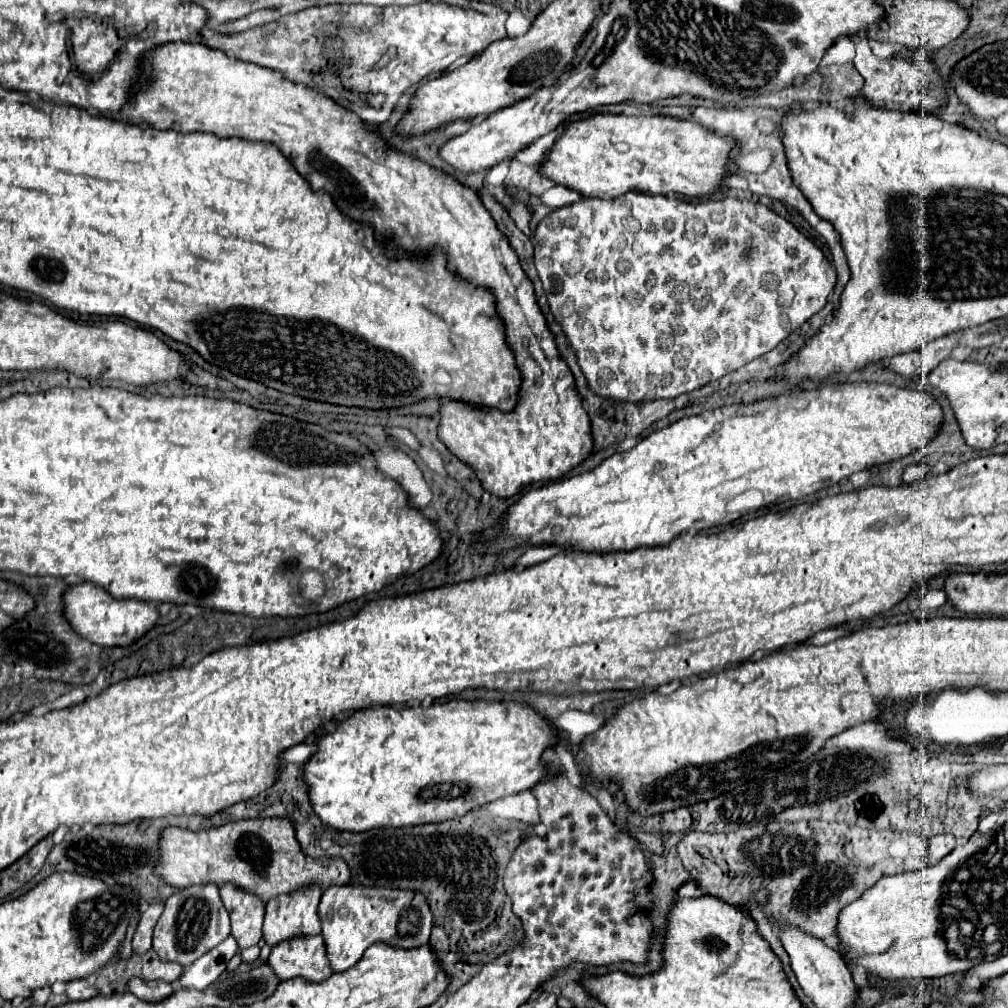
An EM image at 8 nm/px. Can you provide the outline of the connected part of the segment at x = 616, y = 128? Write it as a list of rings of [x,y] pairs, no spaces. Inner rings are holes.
[[[602,113],[570,123],[546,155],[544,169],[540,171],[554,183],[578,191],[582,197],[616,199],[628,191],[704,197],[724,187],[724,179],[730,173],[726,161],[734,147],[736,141],[732,137],[720,137],[694,121]]]

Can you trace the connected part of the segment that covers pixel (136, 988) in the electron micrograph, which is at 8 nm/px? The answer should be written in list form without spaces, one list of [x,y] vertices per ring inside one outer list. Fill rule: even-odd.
[[[132,977],[132,981],[128,981],[126,989],[130,993],[134,993],[138,999],[142,1001],[148,1001],[148,1003],[156,1003],[156,1001],[162,1001],[166,997],[172,995],[172,985],[166,983],[166,981],[144,981],[144,979],[138,979],[138,977]]]

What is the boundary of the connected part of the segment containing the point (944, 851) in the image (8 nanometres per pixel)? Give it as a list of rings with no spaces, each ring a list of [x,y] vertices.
[[[950,833],[934,835],[930,839],[930,863],[936,865],[942,857],[946,857],[956,847],[956,839]]]

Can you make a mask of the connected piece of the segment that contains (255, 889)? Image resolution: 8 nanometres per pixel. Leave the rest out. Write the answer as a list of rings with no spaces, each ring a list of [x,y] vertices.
[[[288,817],[234,821],[206,831],[188,831],[180,827],[164,829],[160,837],[160,863],[156,865],[156,875],[174,887],[234,883],[236,887],[260,895],[264,901],[292,893],[304,885],[316,883],[322,889],[328,889],[350,881],[350,869],[344,859],[312,859],[302,853],[294,833],[294,823]]]

